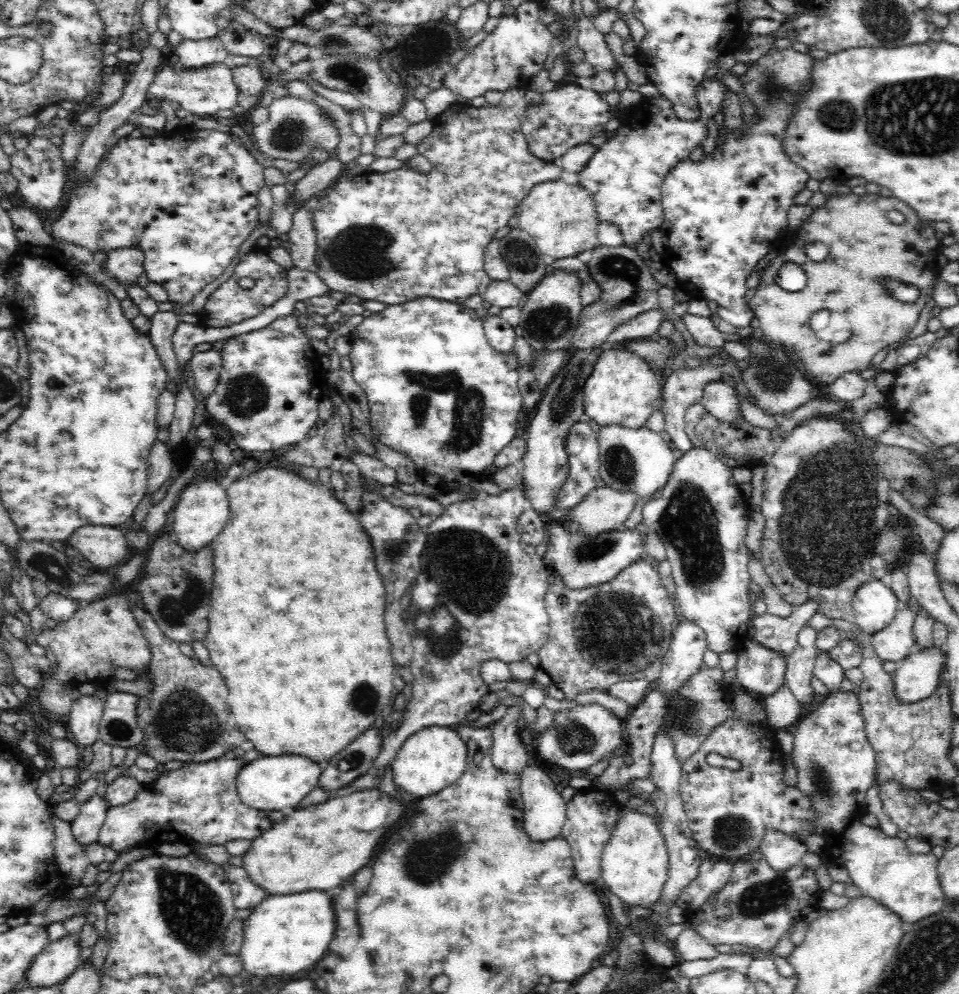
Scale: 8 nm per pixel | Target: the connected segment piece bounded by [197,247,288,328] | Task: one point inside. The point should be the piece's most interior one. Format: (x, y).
(229, 304)

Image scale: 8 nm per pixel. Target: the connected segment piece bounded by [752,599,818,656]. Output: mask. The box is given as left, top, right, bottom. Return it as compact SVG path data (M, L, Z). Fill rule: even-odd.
M816 599L804 602L793 607L790 616L780 616L764 613L753 618L755 632L754 640L778 653L788 656L797 644L797 634L806 622L818 612Z

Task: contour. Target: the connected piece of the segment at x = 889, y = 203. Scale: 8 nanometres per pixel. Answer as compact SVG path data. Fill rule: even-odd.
M835 193L826 194L826 203L815 209L808 222L794 232L796 238L790 246L783 248L784 252L770 261L762 272L762 280L756 289L756 294L749 299L750 308L759 320L759 327L763 331L764 340L771 345L782 346L795 353L799 366L824 384L834 382L845 372L858 372L868 370L872 365L872 359L881 349L888 349L899 344L906 333L910 332L920 318L922 308L931 298L934 280L940 267L937 258L942 249L938 238L935 236L935 223L932 221L920 221L918 214L910 208L910 205L898 201L896 197L884 197L878 194L866 193L847 195ZM891 210L900 211L906 221L902 226L890 222L887 213ZM820 241L830 249L827 259L821 263L812 261L805 254L807 244ZM785 262L794 262L806 273L807 284L799 292L786 292L776 284L776 274ZM884 280L898 280L912 284L920 290L920 296L912 304L904 304L892 298L882 282ZM818 310L830 312L844 312L852 329L852 336L842 346L829 347L817 339L817 335L808 324L810 316Z

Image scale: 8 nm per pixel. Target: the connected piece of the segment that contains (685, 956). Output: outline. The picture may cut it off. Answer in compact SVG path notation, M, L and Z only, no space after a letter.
M684 927L680 936L672 946L679 961L691 962L694 960L710 960L716 958L720 953L714 949L702 935L694 931L693 927Z

